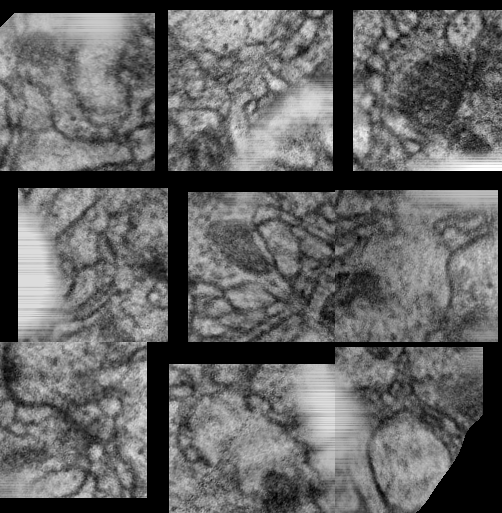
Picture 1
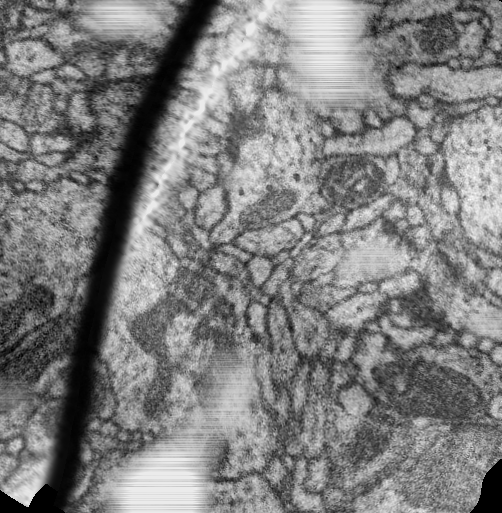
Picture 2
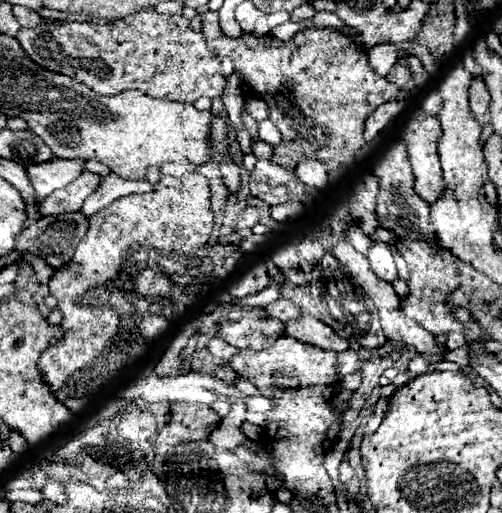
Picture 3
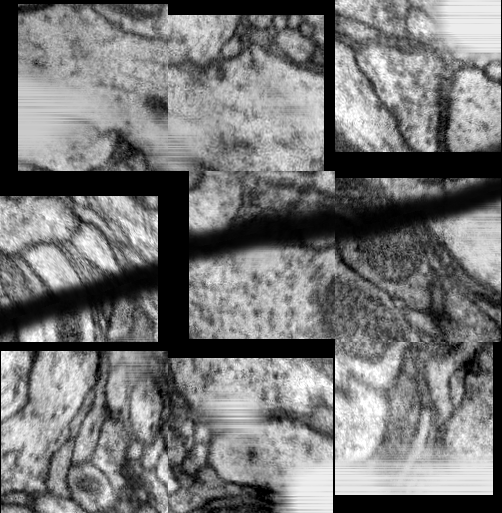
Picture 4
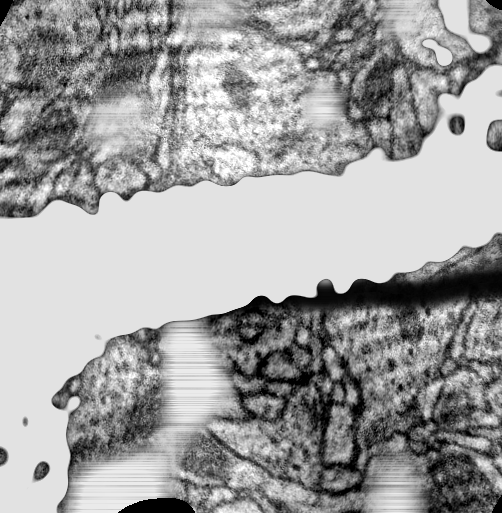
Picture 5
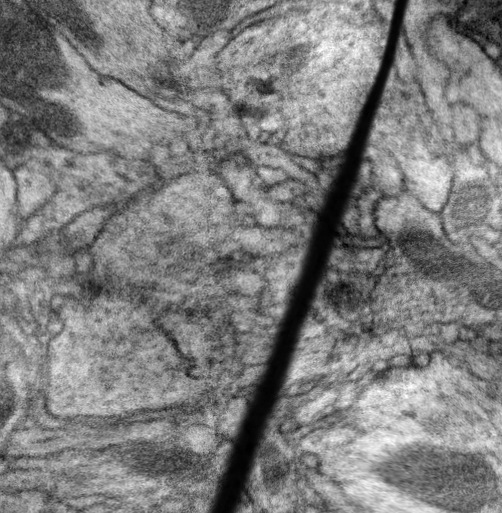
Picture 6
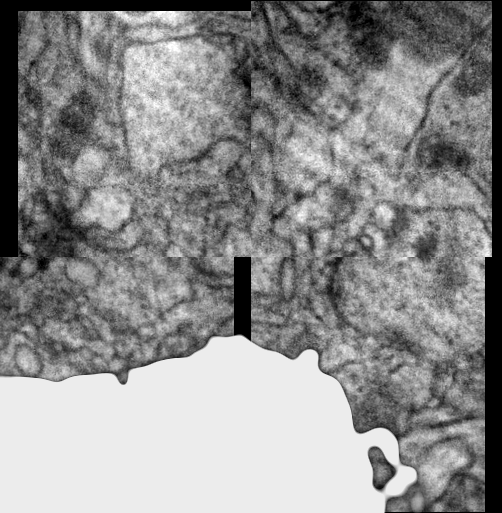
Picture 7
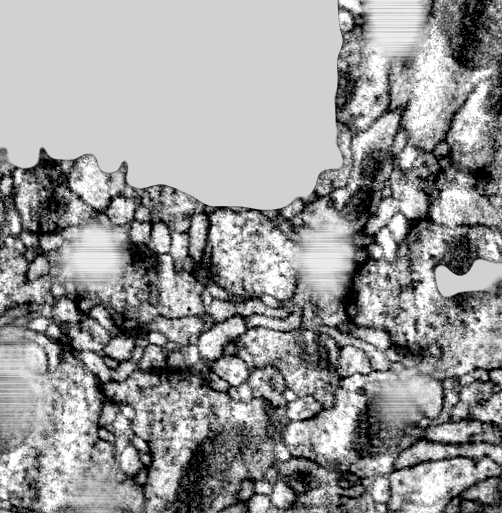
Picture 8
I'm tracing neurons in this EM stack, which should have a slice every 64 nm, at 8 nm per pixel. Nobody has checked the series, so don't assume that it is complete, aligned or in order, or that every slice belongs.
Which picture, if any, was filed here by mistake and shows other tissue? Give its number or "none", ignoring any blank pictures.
4

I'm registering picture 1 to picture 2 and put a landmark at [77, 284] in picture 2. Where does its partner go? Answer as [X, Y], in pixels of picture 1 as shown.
[241, 494]

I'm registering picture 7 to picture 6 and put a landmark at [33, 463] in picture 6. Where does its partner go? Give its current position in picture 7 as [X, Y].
[72, 39]

